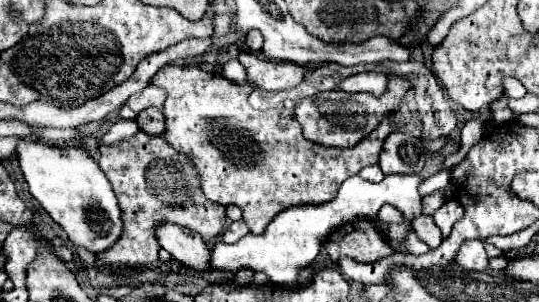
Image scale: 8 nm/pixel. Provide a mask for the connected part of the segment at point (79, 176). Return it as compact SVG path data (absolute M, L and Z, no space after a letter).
M20 141L16 145L16 155L32 197L66 231L74 247L84 247L98 255L122 237L120 207L112 185L86 151L80 147L62 149L40 141Z

